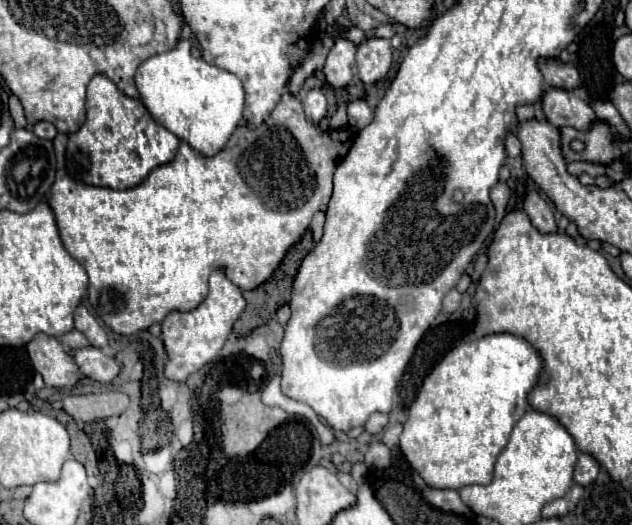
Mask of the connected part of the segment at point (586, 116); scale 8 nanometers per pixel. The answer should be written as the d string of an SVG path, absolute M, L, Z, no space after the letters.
M548 89L542 95L542 111L554 127L588 129L596 115L592 107L568 89Z

